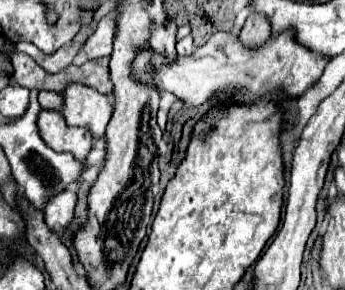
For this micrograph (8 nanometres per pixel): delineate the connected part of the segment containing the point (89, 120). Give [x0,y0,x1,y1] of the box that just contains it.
[61,82,113,138]

